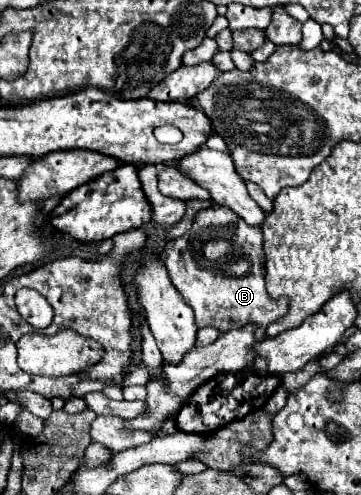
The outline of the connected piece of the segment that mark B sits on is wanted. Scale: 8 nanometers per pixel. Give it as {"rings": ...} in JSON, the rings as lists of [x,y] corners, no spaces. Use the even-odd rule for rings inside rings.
{"rings":[[[214,206],[200,210],[194,218],[192,228],[184,236],[168,244],[166,268],[170,280],[182,294],[186,304],[192,306],[198,328],[214,326],[220,332],[244,328],[246,324],[266,328],[286,314],[286,298],[278,298],[276,302],[268,298],[264,284],[264,262],[262,256],[252,258],[252,240],[262,240],[260,228],[248,226],[226,206]],[[238,266],[244,268],[242,276],[236,276]]]}

